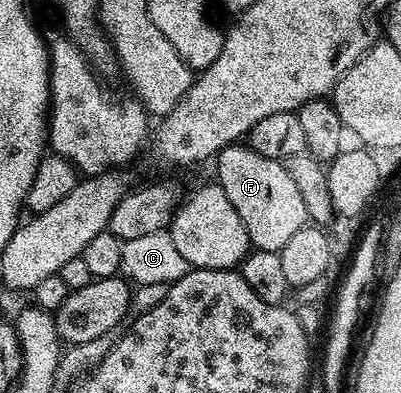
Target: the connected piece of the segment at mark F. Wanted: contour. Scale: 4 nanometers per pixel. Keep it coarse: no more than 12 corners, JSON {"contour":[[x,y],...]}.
{"contour":[[238,142],[216,183],[254,249],[280,253],[306,227],[282,161]]}

